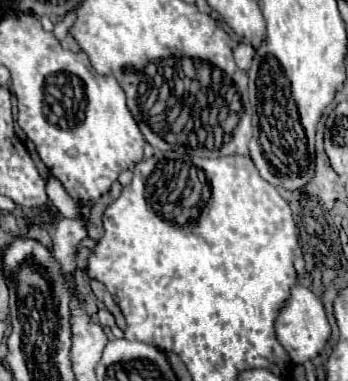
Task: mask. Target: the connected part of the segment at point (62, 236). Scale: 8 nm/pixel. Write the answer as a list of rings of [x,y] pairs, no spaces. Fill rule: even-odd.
[[[78,214],[78,218],[60,218],[56,226],[56,234],[54,234],[52,252],[62,264],[62,270],[66,274],[72,274],[76,268],[74,264],[76,248],[84,236],[86,236],[86,216],[84,214]]]

